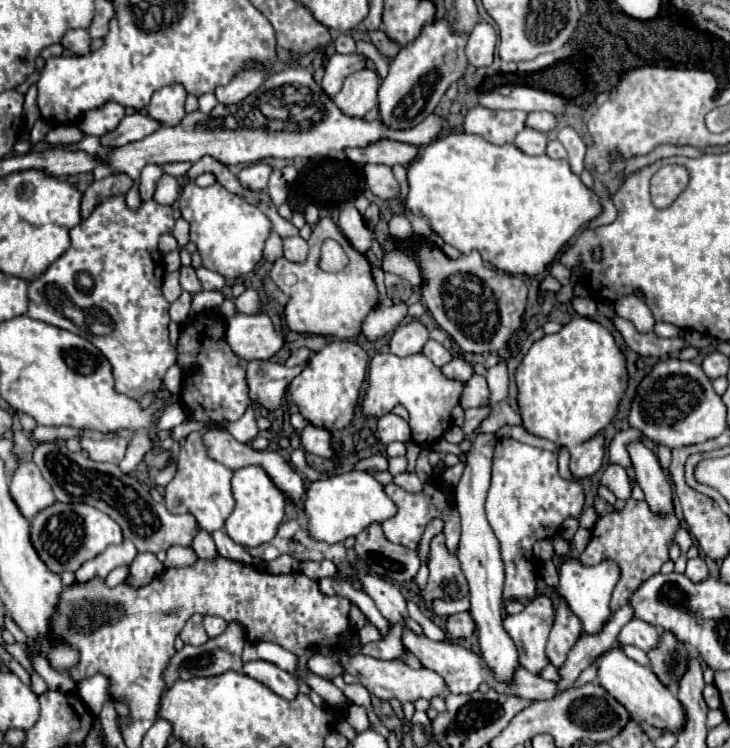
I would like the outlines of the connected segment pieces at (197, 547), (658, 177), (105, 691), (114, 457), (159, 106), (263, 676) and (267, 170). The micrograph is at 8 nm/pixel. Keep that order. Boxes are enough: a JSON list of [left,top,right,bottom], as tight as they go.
[[193,528,219,560],[651,166,687,208],[77,674,109,716],[81,438,125,464],[147,84,187,126],[241,660,297,700],[239,162,273,192]]

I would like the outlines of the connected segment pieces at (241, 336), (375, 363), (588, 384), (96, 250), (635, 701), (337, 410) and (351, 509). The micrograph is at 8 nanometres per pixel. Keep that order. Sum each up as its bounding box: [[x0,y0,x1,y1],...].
[[227,314,283,360],[363,352,465,448],[517,318,629,448],[27,196,175,398],[597,648,685,732],[288,342,369,432],[303,472,397,544]]

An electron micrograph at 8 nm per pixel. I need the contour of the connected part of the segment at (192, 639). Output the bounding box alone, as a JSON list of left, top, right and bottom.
[181,614,209,646]

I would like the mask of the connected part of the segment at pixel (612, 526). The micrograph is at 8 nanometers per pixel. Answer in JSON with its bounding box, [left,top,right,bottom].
[581,500,681,610]

